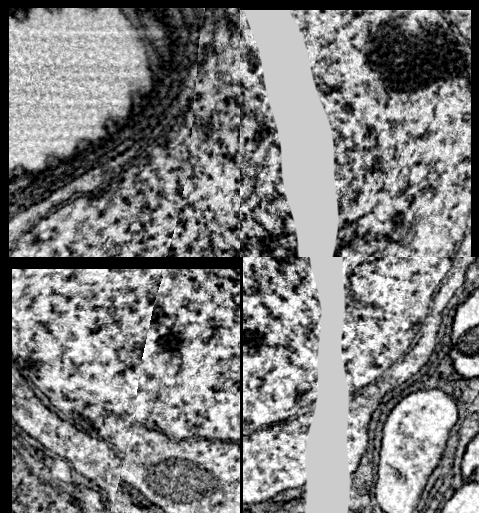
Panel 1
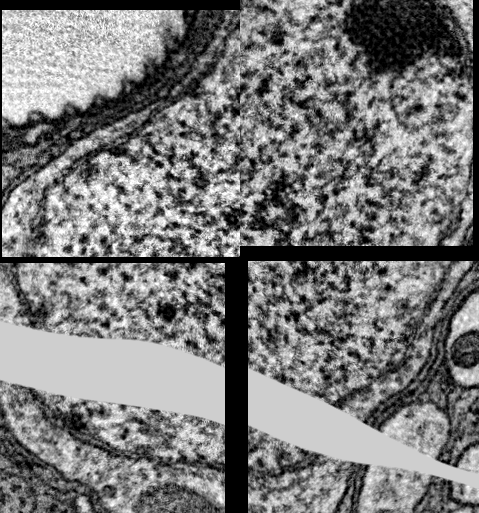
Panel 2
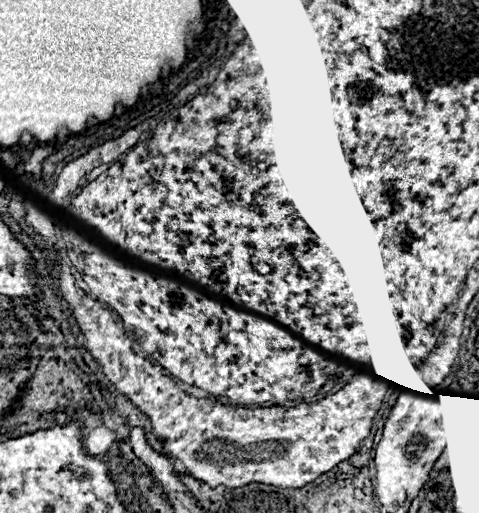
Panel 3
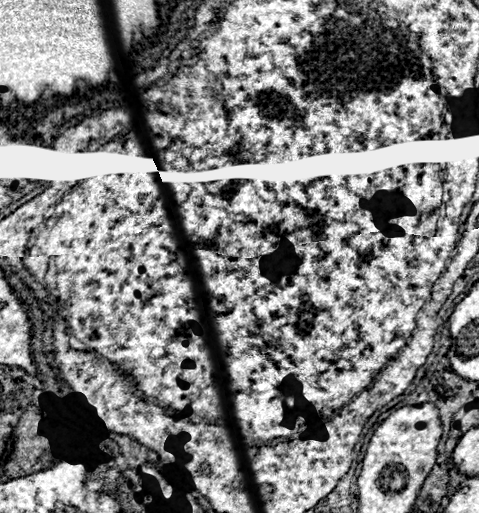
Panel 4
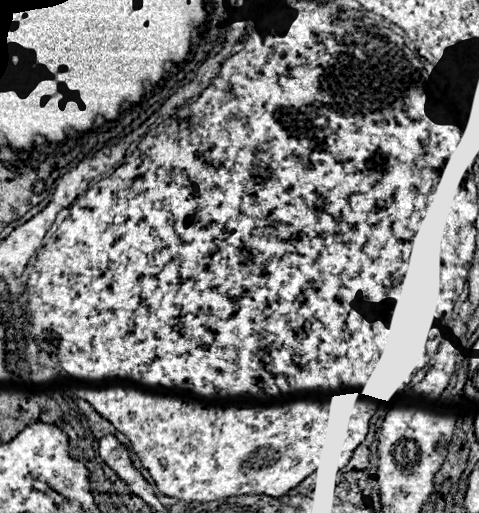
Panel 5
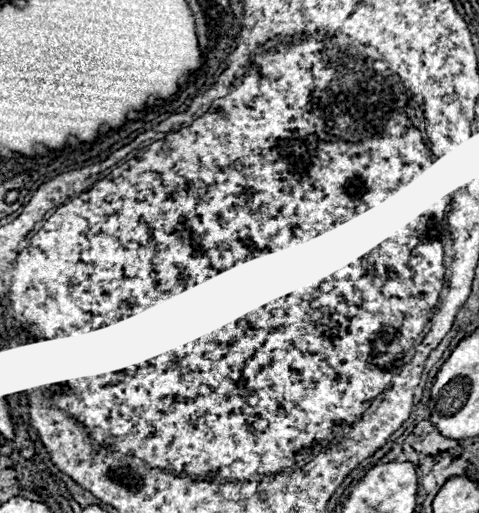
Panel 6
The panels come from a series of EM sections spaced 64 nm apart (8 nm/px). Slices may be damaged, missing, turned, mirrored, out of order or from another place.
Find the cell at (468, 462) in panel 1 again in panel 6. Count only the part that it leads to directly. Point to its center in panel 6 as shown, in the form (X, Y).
(458, 504)

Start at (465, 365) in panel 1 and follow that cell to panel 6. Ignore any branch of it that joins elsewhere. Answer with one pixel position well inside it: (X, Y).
(467, 397)

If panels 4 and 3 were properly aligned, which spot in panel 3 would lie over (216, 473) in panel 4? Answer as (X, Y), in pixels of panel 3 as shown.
(200, 439)

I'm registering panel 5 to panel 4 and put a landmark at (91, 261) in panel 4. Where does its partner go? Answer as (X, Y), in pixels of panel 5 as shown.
(54, 284)

